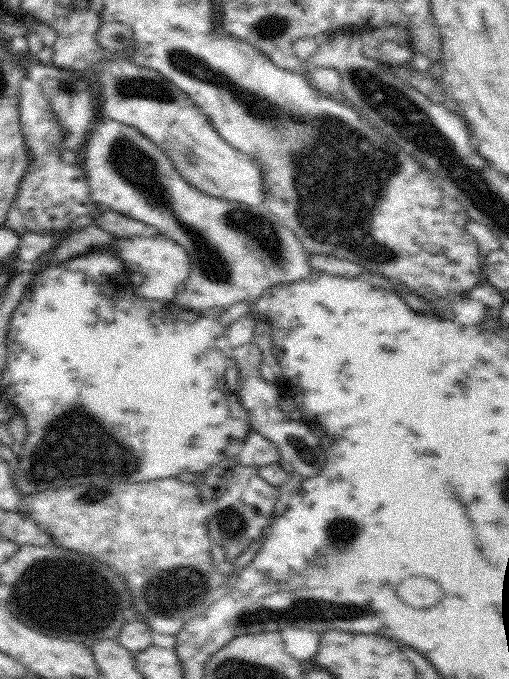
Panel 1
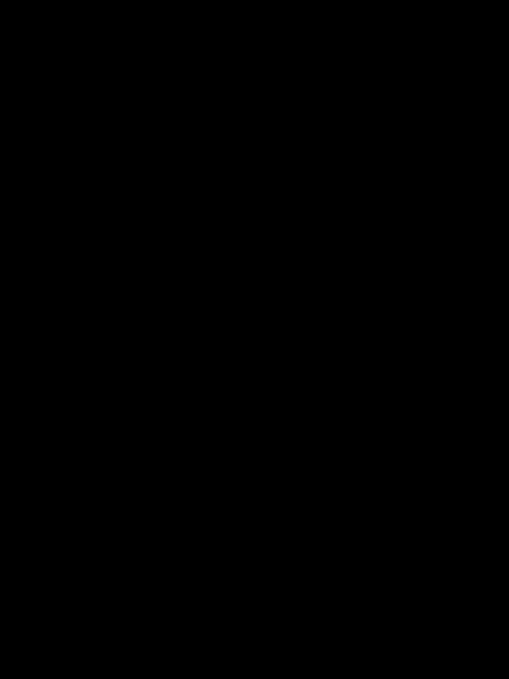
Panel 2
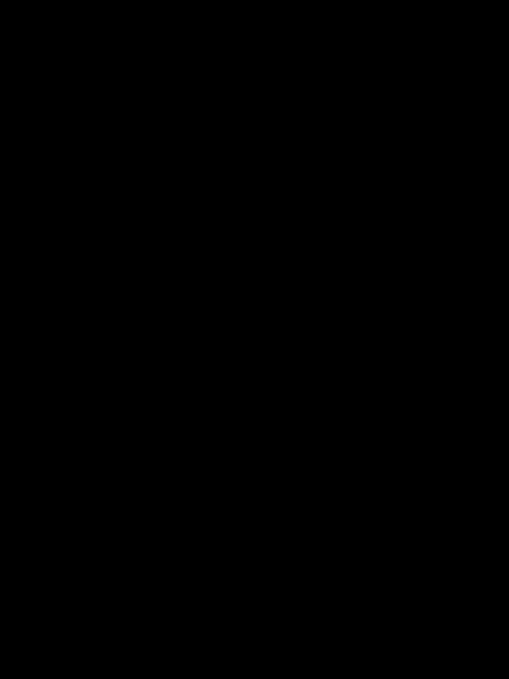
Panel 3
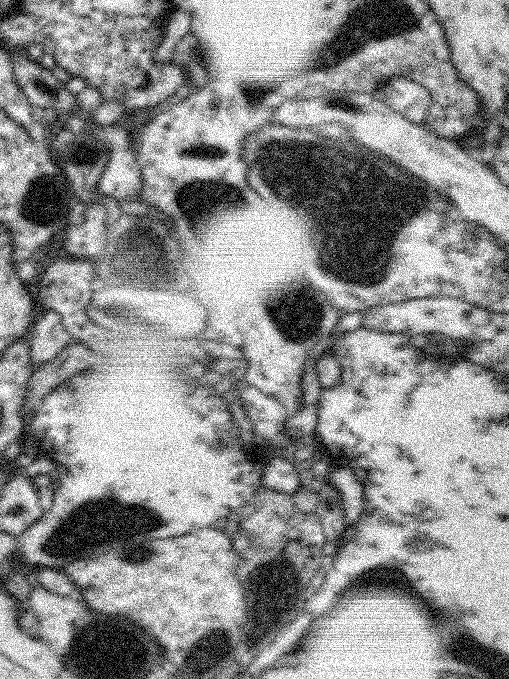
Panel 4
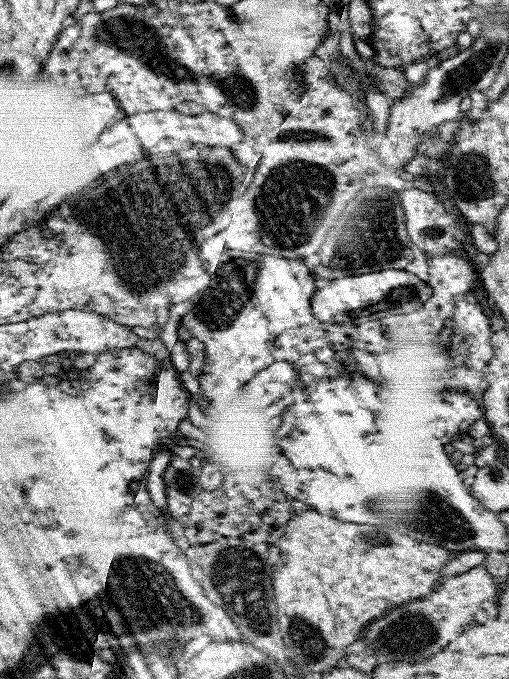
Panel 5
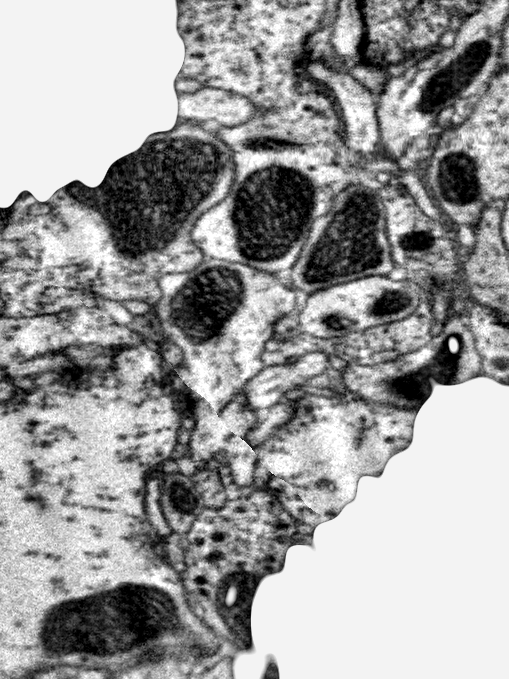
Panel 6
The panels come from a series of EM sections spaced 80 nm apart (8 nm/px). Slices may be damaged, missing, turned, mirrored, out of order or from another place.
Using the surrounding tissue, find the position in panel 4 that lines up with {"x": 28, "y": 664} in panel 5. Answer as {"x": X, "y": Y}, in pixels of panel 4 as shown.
{"x": 474, "y": 648}

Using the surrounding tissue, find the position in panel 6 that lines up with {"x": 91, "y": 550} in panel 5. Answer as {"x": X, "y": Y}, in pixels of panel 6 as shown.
{"x": 107, "y": 542}

